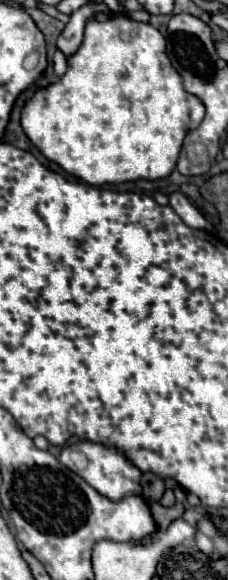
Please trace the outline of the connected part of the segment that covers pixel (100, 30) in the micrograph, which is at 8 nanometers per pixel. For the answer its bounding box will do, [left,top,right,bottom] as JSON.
[21,20,205,186]

